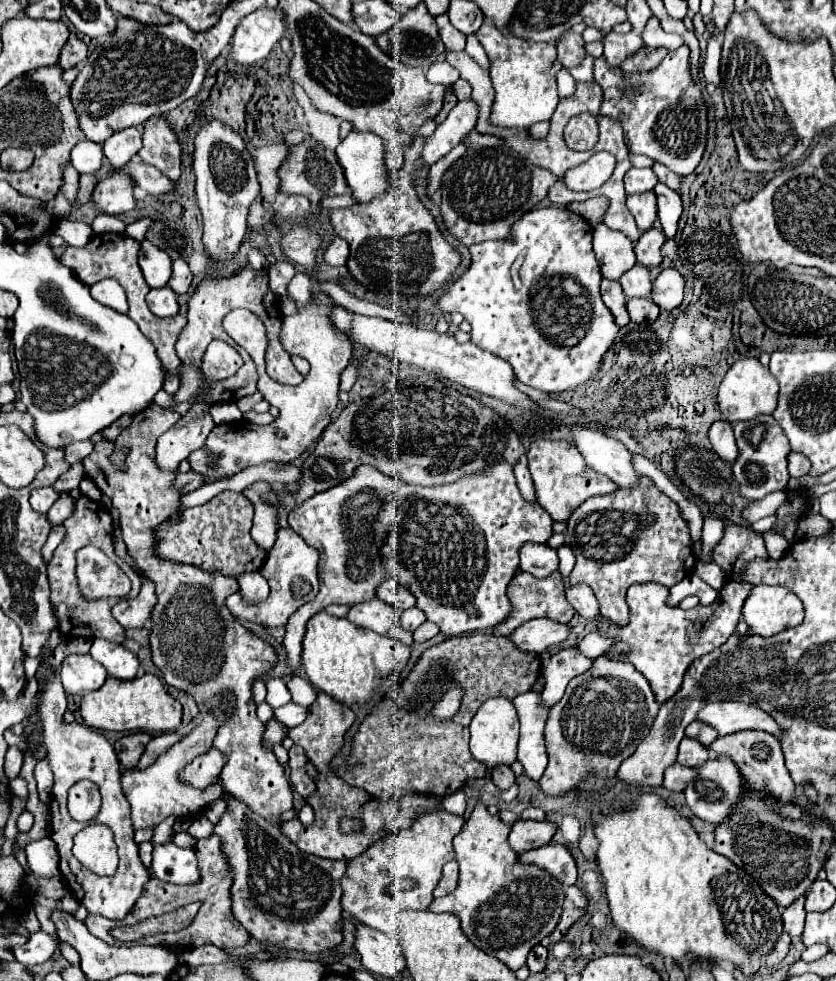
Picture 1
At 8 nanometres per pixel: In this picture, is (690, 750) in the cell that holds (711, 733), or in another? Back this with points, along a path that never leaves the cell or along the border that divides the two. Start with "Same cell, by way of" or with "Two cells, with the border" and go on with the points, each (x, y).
Two cells, with the border (684, 737), (692, 738), (693, 740), (700, 742), (703, 746), (706, 746), (709, 749)

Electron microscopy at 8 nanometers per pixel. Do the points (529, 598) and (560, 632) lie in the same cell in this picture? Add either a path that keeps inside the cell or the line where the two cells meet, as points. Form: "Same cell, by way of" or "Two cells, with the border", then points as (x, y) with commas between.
Two cells, with the border (509, 637), (519, 626), (537, 618), (545, 617), (561, 624), (569, 623)

